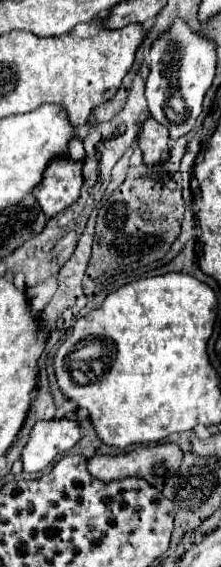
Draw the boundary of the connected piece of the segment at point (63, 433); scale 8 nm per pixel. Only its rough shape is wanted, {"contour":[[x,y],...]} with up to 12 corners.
{"contour":[[72,419],[38,421],[22,451],[24,473],[44,471],[80,437]]}

